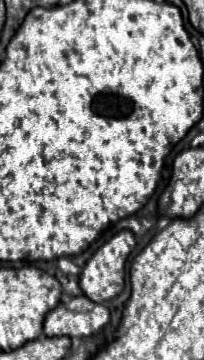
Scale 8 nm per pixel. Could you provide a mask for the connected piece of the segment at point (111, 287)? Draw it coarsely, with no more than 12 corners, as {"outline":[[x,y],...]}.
{"outline":[[121,230],[87,260],[79,286],[107,302],[123,290],[135,234]]}

